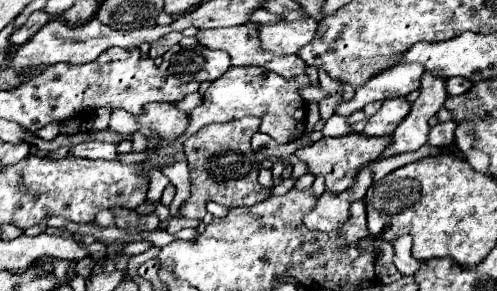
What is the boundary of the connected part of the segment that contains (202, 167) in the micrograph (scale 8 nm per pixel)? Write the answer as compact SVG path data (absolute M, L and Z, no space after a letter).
M244 116L222 124L208 124L188 138L186 158L190 168L190 196L180 208L184 214L192 212L192 218L202 220L206 212L206 202L210 200L234 208L252 206L262 198L268 198L268 190L262 188L256 180L260 172L260 162L254 158L254 152L250 148L250 138L258 130L258 126L258 116Z

